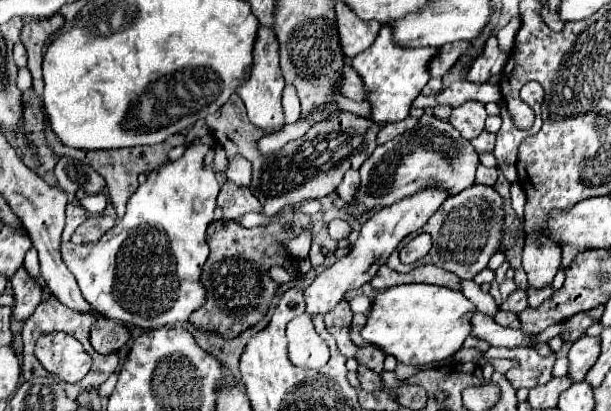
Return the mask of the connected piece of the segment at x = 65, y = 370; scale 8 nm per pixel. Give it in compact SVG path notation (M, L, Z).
M52 333L40 337L34 353L44 369L68 383L80 381L92 365L92 357L84 351L78 339L66 333Z

